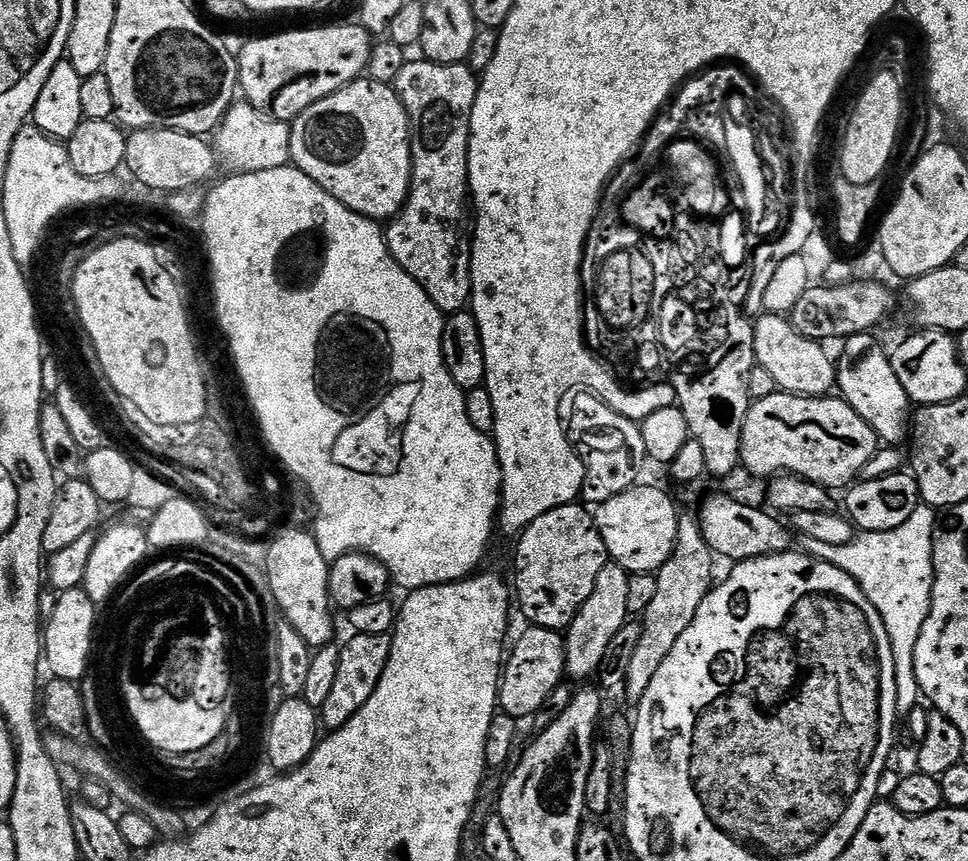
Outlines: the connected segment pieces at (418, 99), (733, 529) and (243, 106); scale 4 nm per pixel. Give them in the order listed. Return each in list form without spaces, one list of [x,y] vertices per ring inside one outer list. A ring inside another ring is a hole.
[[[409,59],[394,85],[412,128],[412,185],[408,201],[387,221],[384,241],[390,254],[445,314],[463,312],[472,299],[472,237],[468,191],[470,118],[477,73],[462,64]]]
[[[708,496],[698,511],[700,529],[717,557],[725,556],[731,562],[757,560],[759,556],[780,556],[783,552],[793,551],[793,533],[783,519],[777,518],[763,507],[743,504],[732,496]],[[776,519],[776,520],[775,520]],[[789,532],[789,533],[788,533]],[[792,535],[792,536],[791,536]]]
[[[246,102],[233,103],[221,120],[219,128],[214,133],[214,147],[221,157],[224,156],[228,160],[232,160],[232,164],[237,173],[241,172],[257,172],[258,170],[274,170],[275,168],[283,168],[292,159],[292,151],[290,150],[290,134],[291,127],[285,121],[271,120],[266,114],[262,114],[262,110],[254,110],[254,106],[250,106]]]

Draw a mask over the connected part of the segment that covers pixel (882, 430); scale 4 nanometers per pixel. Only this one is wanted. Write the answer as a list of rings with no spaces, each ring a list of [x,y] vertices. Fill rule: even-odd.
[[[873,333],[849,336],[837,361],[837,389],[841,399],[875,430],[876,437],[888,446],[898,446],[907,439],[912,403],[894,372],[889,353],[879,348]]]

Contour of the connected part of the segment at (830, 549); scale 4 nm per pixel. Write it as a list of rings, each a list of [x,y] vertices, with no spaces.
[[[919,506],[914,514],[892,530],[881,532],[865,532],[853,535],[850,542],[842,546],[830,546],[827,542],[814,542],[810,539],[803,541],[803,551],[816,559],[816,562],[823,562],[830,566],[838,566],[846,574],[858,582],[862,594],[878,610],[882,618],[882,626],[886,626],[886,634],[890,638],[890,646],[894,654],[894,678],[896,679],[896,714],[897,717],[906,718],[921,703],[922,697],[918,678],[914,674],[914,649],[918,646],[918,634],[922,634],[922,626],[926,626],[926,618],[930,614],[930,602],[932,601],[932,579],[935,578],[934,566],[932,565],[932,543],[936,537],[938,527],[937,509],[927,506]]]

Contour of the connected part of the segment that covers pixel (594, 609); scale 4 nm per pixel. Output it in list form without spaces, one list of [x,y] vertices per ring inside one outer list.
[[[615,562],[602,566],[590,598],[586,598],[582,610],[578,610],[574,622],[564,636],[564,670],[569,677],[588,680],[592,676],[593,679],[604,661],[604,655],[610,646],[610,638],[614,638],[614,634],[618,634],[618,630],[622,630],[622,626],[629,623],[630,613],[626,606],[626,597],[630,590],[629,575],[622,565]]]

